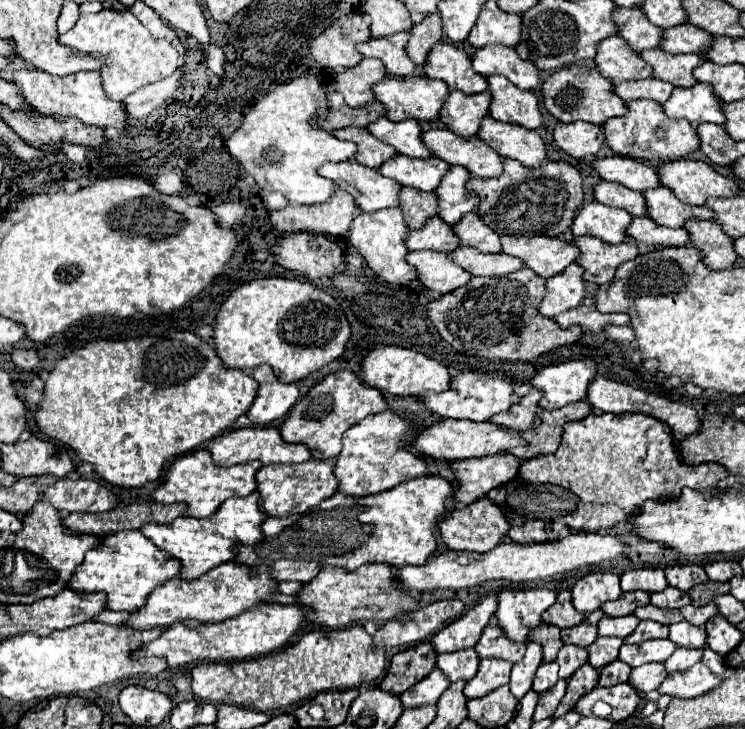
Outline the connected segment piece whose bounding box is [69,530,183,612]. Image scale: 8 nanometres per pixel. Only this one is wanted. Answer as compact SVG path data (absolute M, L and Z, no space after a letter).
M121 530L103 538L101 546L85 554L85 562L69 580L77 592L107 592L111 610L137 612L145 606L147 596L167 580L181 576L181 562L167 552L159 550L139 530Z

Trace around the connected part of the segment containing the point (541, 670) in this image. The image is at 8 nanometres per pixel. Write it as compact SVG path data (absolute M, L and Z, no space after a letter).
M543 662L543 664L537 668L535 680L533 680L533 690L541 694L541 692L553 688L555 682L559 680L557 672L559 672L559 664L557 664L557 662Z

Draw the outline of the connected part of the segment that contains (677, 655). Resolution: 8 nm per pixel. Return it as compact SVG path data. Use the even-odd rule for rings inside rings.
M677 648L667 660L665 660L665 670L667 674L673 672L683 672L687 668L691 668L693 664L697 664L701 660L701 652L703 650L687 650L687 648Z

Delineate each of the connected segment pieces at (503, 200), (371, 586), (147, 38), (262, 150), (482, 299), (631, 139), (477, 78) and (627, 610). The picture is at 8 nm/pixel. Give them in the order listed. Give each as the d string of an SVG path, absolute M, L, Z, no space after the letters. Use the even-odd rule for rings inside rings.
M505 160L503 162L503 174L499 178L473 178L467 184L469 190L475 190L481 196L481 204L479 204L479 214L483 216L483 220L497 232L501 234L509 234L509 236L535 236L535 234L545 234L545 236L561 236L565 234L581 204L583 204L583 178L579 174L577 168L573 168L569 162L547 162L543 164L543 168L533 170L533 168L525 168L521 162L517 160Z
M381 562L363 564L353 572L345 572L341 568L323 568L313 582L303 584L299 602L313 608L313 616L309 616L311 622L329 628L347 628L355 620L385 622L419 608L419 600L401 588L399 580L395 578L395 568Z
M105 8L101 12L97 12L97 14L81 14L77 24L67 34L61 34L59 38L61 38L61 44L77 48L77 50L81 50L85 54L107 56L107 66L101 70L101 78L103 78L105 94L111 100L125 100L129 94L133 94L141 86L147 86L151 82L161 80L161 54L163 54L163 48L165 48L165 60L169 60L169 50L171 50L171 44L167 40L153 38L151 32L135 16L127 16L123 12L105 10Z
M311 74L295 78L291 82L277 86L273 92L265 94L253 106L253 110L245 116L239 130L227 140L227 148L233 154L233 158L237 158L237 162L257 180L257 184L263 190L269 190L269 192L277 190L285 198L289 198L289 202L295 202L295 204L323 204L333 196L333 190L337 190L337 184L333 180L325 180L319 174L319 166L323 166L325 162L353 160L357 154L357 144L339 140L331 132L325 132L323 128L319 128L317 118L329 114L329 110L331 110L331 106L329 106L329 98L325 94L325 80L323 78L311 76Z
M521 268L503 278L479 276L471 280L465 288L431 302L427 306L427 316L437 326L441 338L447 340L457 352L475 354L489 360L531 362L539 354L575 344L583 334L579 326L565 330L553 318L545 318L539 312L539 304L545 294L545 280L529 268Z
M631 100L627 106L629 106L629 112L625 116L607 120L603 124L605 140L615 154L631 156L635 160L645 160L647 164L657 166L657 164L673 162L679 158L687 158L689 154L699 150L701 140L699 140L699 134L695 132L695 128L683 118L679 118L679 120L669 118L661 104L657 104L653 100ZM649 154L655 154L659 158L641 158L641 156L649 156Z
M437 44L429 52L425 64L425 74L429 78L439 78L449 84L451 90L461 90L465 94L479 94L487 90L487 78L473 70L471 56L457 44Z
M637 590L637 592L621 594L615 602L605 602L601 610L605 616L627 616L627 614L633 614L635 608L645 604L649 604L649 594Z

